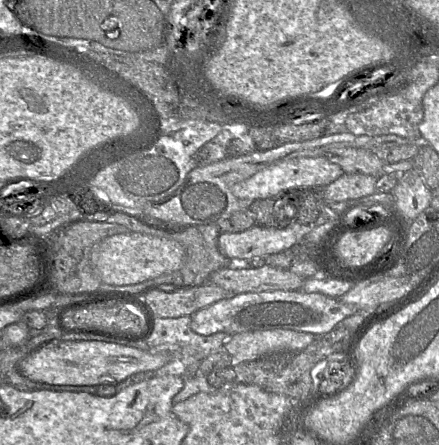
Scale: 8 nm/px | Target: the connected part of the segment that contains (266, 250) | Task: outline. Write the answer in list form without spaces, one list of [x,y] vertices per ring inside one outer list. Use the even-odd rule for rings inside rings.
[[[255,224],[241,232],[221,232],[218,237],[218,248],[231,264],[278,253],[295,244],[298,244],[297,233],[291,226],[274,228]]]

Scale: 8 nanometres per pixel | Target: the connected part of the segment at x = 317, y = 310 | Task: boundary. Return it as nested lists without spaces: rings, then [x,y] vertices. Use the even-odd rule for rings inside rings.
[[[302,290],[245,292],[227,297],[196,311],[191,315],[191,328],[195,333],[204,336],[218,332],[234,335],[268,329],[289,329],[323,336],[343,319],[358,312],[360,312],[358,307],[321,293],[307,293]]]

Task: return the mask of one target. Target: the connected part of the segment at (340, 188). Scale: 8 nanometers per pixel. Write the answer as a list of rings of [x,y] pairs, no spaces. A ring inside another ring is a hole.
[[[344,173],[325,187],[325,199],[346,201],[376,192],[376,177],[363,173]]]

